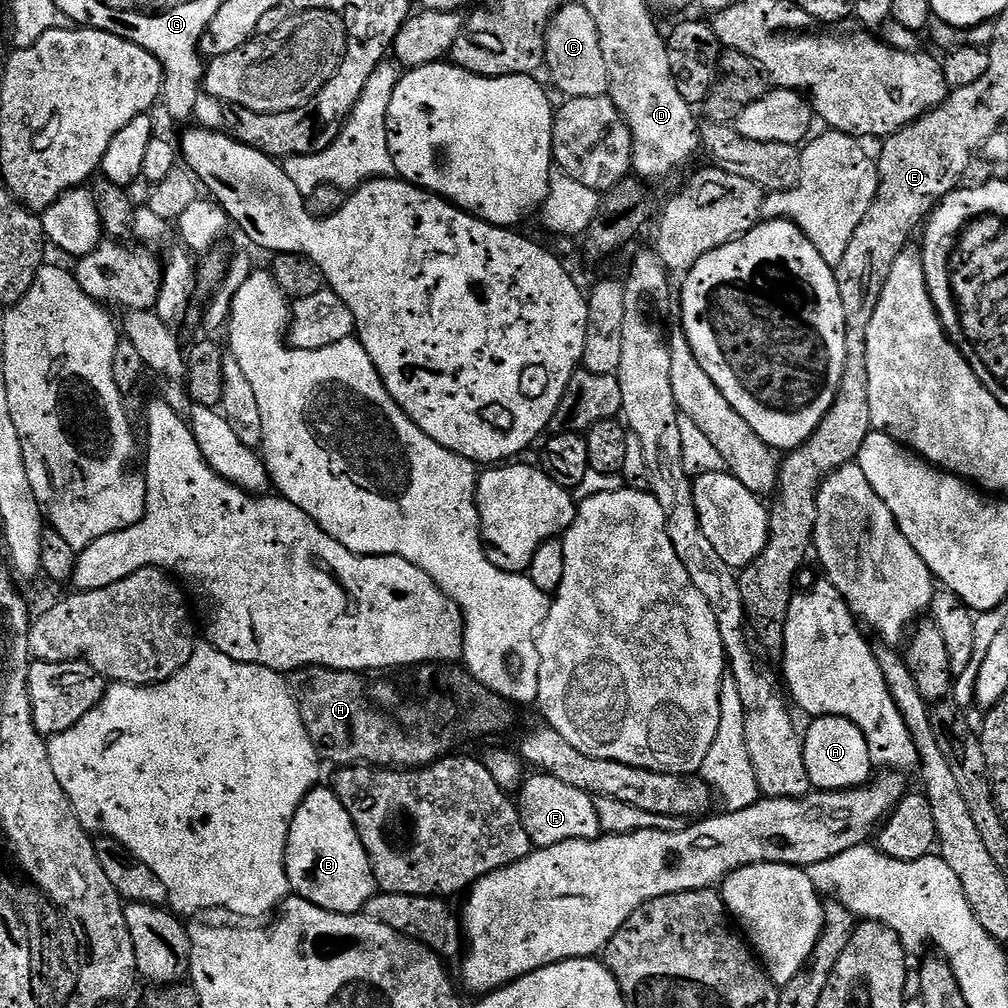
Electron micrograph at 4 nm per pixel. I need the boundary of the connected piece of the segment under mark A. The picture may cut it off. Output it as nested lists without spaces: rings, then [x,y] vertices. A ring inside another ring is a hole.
[[[818,716],[807,721],[808,729],[803,729],[804,761],[806,774],[810,774],[813,789],[822,792],[845,792],[848,788],[862,788],[874,776],[874,765],[870,758],[870,746],[866,746],[866,738],[854,722],[841,716]]]

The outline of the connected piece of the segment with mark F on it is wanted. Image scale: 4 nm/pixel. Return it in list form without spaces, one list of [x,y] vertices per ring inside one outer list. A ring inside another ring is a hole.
[[[529,775],[518,789],[522,826],[526,826],[526,834],[530,834],[532,845],[536,848],[549,848],[558,846],[560,842],[597,840],[601,836],[598,810],[592,795],[578,790],[578,786],[566,786],[566,782],[553,776],[532,775]]]

